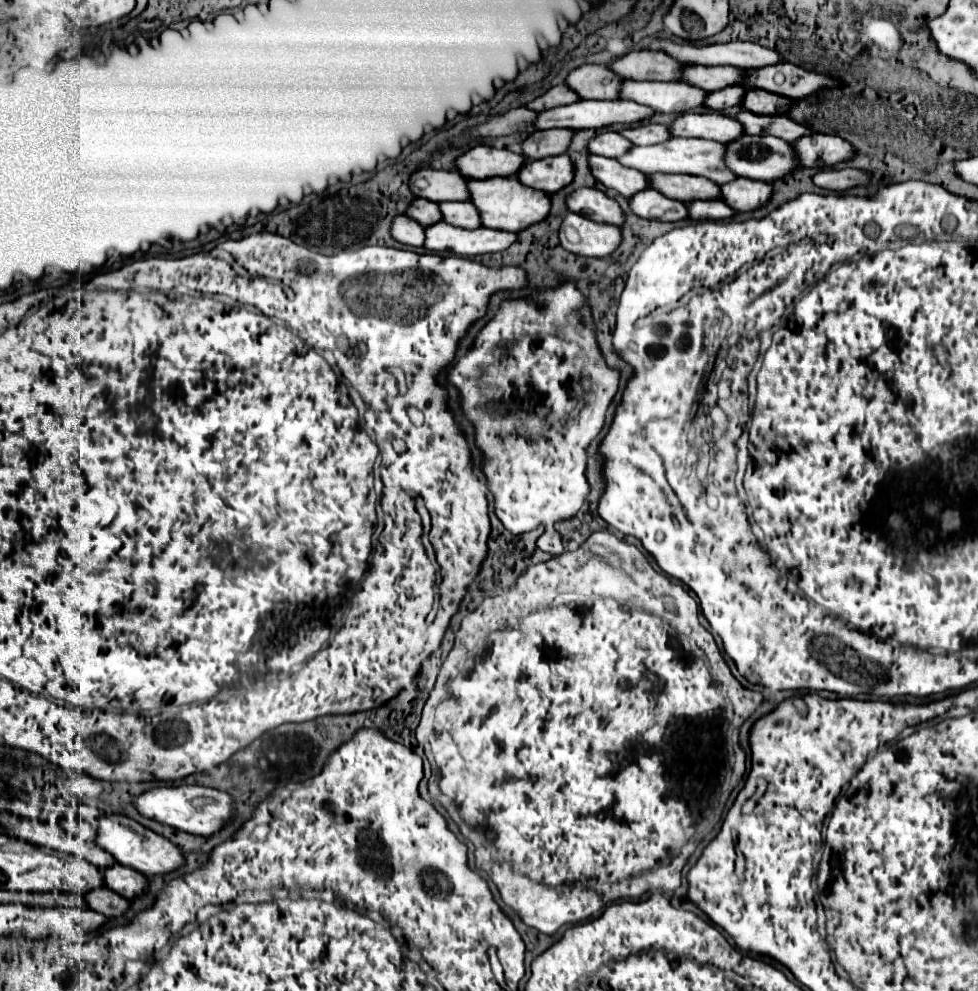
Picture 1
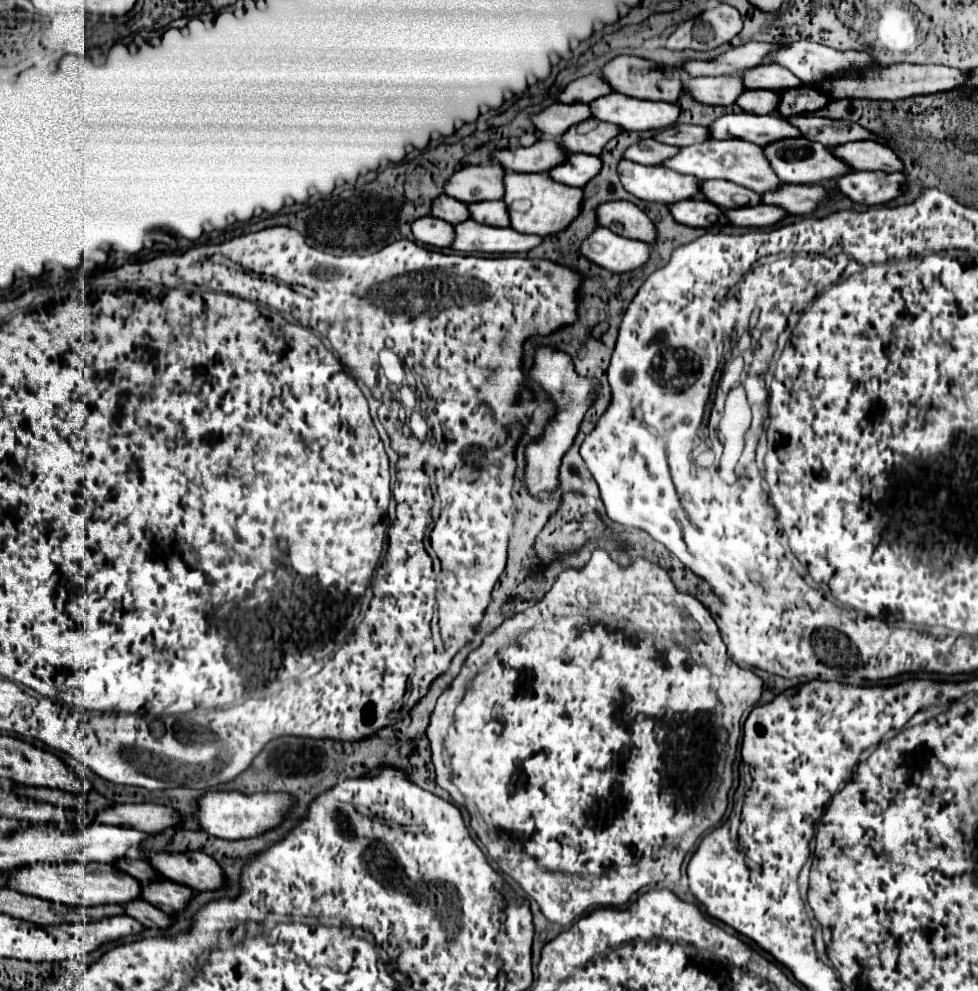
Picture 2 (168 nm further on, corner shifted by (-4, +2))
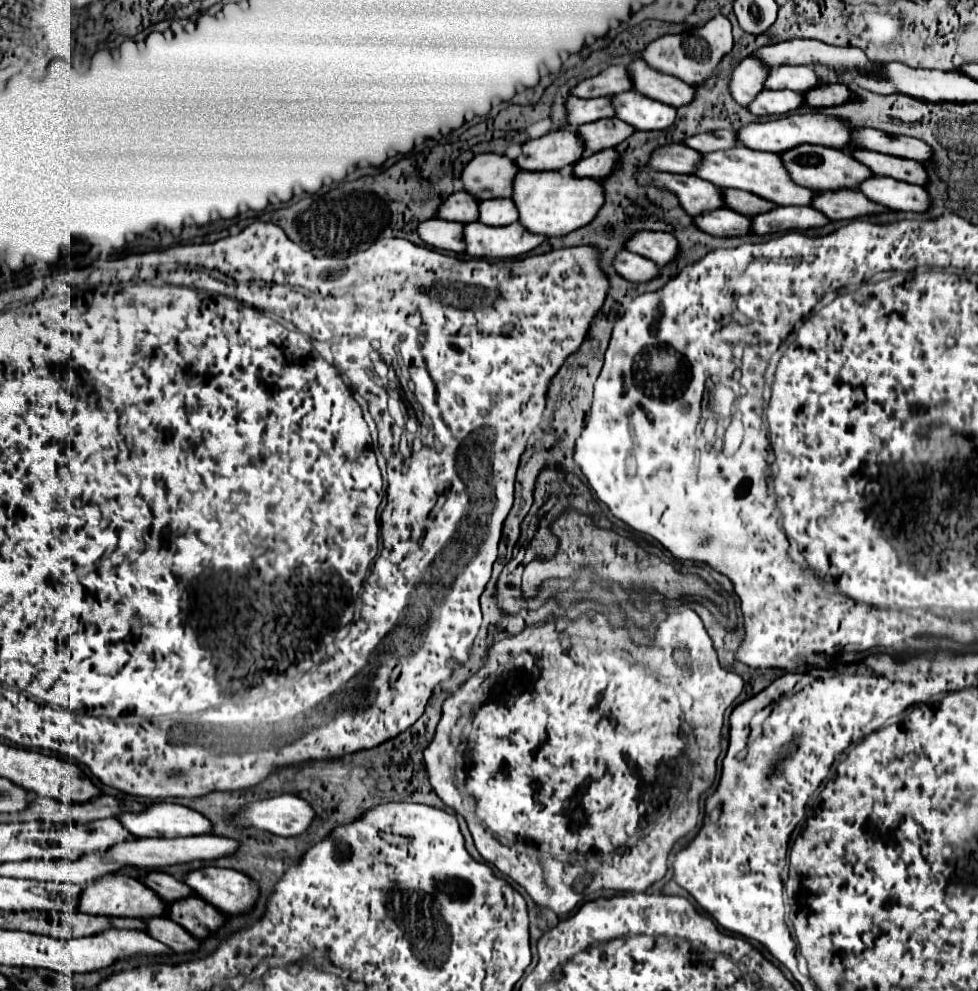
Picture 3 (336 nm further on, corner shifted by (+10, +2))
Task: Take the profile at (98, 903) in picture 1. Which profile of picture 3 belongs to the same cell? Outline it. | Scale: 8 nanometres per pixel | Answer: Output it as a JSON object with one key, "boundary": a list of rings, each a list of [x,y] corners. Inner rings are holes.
{"boundary":[[[151,918],[145,922],[147,934],[175,952],[197,952],[201,948],[201,940],[193,938],[183,926],[177,926],[177,922],[171,922],[169,918]]]}

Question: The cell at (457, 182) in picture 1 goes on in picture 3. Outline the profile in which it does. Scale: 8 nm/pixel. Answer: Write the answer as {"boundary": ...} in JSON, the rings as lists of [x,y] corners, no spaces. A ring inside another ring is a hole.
{"boundary":[[[479,154],[463,170],[461,180],[465,190],[479,200],[489,198],[511,198],[513,178],[519,172],[515,160],[501,154]]]}

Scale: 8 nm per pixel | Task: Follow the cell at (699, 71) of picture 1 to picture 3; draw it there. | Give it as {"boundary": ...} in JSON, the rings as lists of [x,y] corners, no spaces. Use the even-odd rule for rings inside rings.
{"boundary":[[[779,66],[779,68],[771,68],[771,74],[767,78],[767,88],[769,90],[795,90],[795,92],[809,92],[817,86],[821,86],[823,82],[815,76],[811,66]]]}

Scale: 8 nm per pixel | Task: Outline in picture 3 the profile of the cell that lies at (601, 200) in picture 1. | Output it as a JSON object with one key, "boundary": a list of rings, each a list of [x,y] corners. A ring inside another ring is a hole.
{"boundary":[[[637,232],[637,236],[627,242],[629,252],[645,256],[659,266],[673,262],[679,256],[677,248],[677,238],[669,232]]]}

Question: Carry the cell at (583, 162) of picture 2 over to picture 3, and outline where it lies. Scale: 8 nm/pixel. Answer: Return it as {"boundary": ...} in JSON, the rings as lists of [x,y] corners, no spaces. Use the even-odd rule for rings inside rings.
{"boundary":[[[615,148],[601,150],[597,154],[581,158],[581,162],[577,162],[573,166],[573,174],[579,178],[589,176],[589,178],[601,180],[601,178],[607,178],[609,174],[613,174],[613,170],[619,166],[619,162],[621,162],[621,154]]]}

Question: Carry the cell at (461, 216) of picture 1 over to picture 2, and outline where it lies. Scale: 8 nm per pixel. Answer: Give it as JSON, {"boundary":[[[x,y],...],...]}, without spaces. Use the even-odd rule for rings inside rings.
{"boundary":[[[503,200],[473,202],[473,204],[467,204],[467,210],[475,222],[481,222],[487,226],[509,226],[507,206],[503,206]]]}

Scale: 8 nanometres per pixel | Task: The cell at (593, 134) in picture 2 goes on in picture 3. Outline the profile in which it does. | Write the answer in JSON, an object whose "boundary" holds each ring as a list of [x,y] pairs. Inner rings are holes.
{"boundary":[[[603,118],[597,122],[583,124],[579,128],[579,136],[585,140],[587,154],[601,152],[605,148],[615,148],[623,140],[627,140],[635,132],[633,126],[627,126],[619,118]]]}

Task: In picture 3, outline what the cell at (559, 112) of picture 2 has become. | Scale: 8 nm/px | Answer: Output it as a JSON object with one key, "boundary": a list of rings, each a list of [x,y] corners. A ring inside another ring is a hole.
{"boundary":[[[571,96],[567,106],[569,106],[569,128],[575,128],[577,124],[587,124],[587,122],[615,116],[615,106],[613,106],[611,96],[603,96],[603,98]]]}

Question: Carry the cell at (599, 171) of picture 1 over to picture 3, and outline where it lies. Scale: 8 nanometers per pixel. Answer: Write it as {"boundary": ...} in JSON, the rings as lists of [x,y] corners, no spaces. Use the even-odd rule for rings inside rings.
{"boundary":[[[641,172],[641,184],[661,184],[667,190],[673,190],[679,196],[681,206],[691,216],[701,216],[711,210],[719,210],[725,206],[723,188],[687,174],[665,174],[665,172]]]}

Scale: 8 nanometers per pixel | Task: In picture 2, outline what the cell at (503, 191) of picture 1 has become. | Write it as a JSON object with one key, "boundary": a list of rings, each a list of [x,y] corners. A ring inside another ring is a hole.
{"boundary":[[[507,172],[503,178],[503,184],[505,184],[503,202],[507,204],[507,210],[509,210],[511,228],[521,234],[547,236],[547,234],[559,232],[563,230],[563,226],[567,226],[567,222],[571,222],[571,218],[575,218],[575,214],[579,214],[583,190],[563,186],[559,182],[551,182],[547,178],[547,172],[541,172],[541,174]]]}

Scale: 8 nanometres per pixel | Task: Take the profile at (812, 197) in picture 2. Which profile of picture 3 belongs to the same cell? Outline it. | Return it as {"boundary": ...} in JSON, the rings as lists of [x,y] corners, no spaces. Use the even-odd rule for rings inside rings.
{"boundary":[[[857,190],[821,192],[813,200],[813,208],[821,210],[829,220],[853,220],[853,218],[889,212],[889,208],[865,198],[865,194]]]}

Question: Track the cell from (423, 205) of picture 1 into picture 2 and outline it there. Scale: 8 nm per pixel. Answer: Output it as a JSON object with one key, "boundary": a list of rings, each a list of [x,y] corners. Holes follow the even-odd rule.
{"boundary":[[[441,194],[439,198],[433,200],[433,204],[431,204],[431,216],[441,218],[441,220],[453,224],[453,226],[469,218],[467,204],[455,200],[455,198],[447,196],[447,194]]]}

